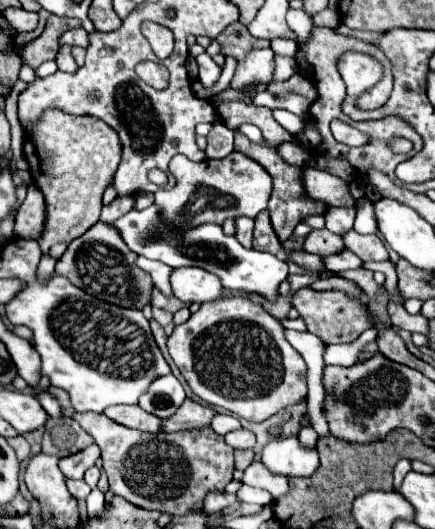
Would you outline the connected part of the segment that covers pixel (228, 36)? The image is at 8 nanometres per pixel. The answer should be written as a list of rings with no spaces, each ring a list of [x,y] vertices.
[[[233,22],[227,30],[223,30],[217,38],[217,42],[221,44],[221,54],[223,56],[233,56],[235,60],[243,58],[243,54],[247,54],[247,50],[259,46],[259,48],[267,48],[269,40],[257,40],[251,34],[247,34],[247,28],[241,22]]]

